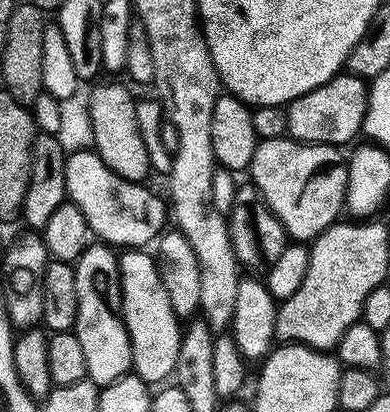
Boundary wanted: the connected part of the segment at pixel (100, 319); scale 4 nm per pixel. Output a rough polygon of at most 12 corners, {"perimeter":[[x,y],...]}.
{"perimeter":[[96,242],[74,267],[74,331],[103,390],[133,371],[120,256]]}

